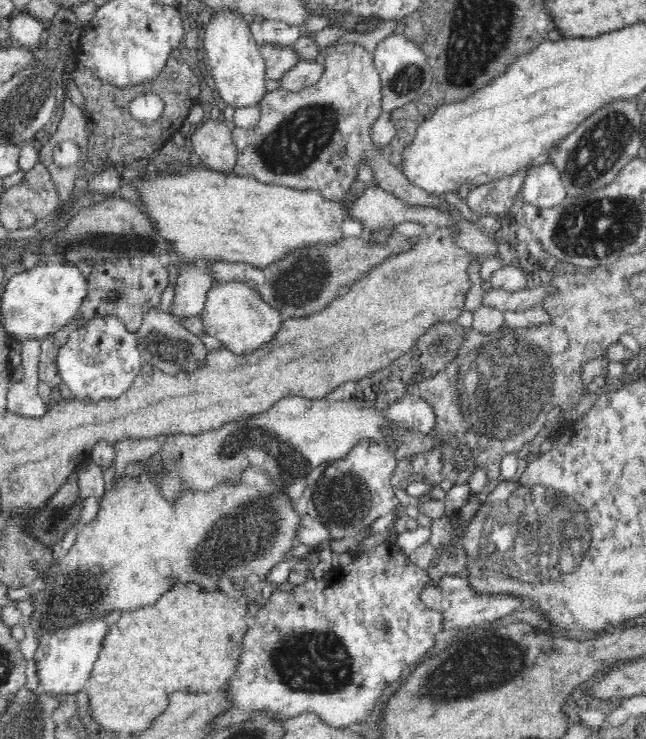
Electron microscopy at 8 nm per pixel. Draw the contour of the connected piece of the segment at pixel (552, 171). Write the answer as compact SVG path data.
M548 161L528 170L521 189L523 201L542 209L558 206L567 197L558 169Z

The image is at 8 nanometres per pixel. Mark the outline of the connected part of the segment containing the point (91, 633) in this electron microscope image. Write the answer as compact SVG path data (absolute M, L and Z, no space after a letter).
M100 618L75 625L74 628L42 634L34 656L36 674L40 678L39 686L42 686L42 690L50 696L58 696L76 694L85 689L107 630L106 622Z

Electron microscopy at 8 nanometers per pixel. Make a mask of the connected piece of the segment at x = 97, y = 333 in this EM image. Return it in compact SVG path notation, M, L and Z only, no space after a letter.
M96 317L70 333L60 348L56 366L62 382L79 399L119 397L134 382L143 364L135 333L128 332L116 317Z

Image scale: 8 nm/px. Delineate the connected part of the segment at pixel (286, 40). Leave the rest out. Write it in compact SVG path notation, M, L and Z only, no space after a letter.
M266 17L264 22L252 22L251 34L259 45L294 46L300 38L298 27L289 26L283 21L276 21Z

